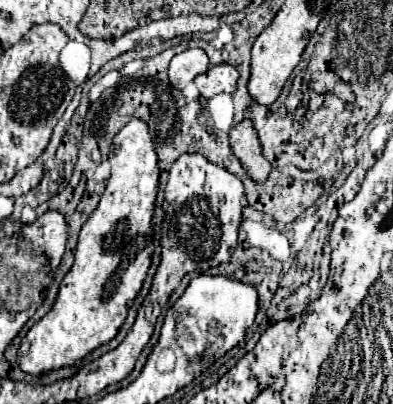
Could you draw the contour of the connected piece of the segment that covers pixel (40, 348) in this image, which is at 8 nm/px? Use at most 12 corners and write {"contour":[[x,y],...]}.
{"contour":[[148,124],[112,174],[52,310],[20,342],[28,374],[72,366],[122,328],[154,254]]}

